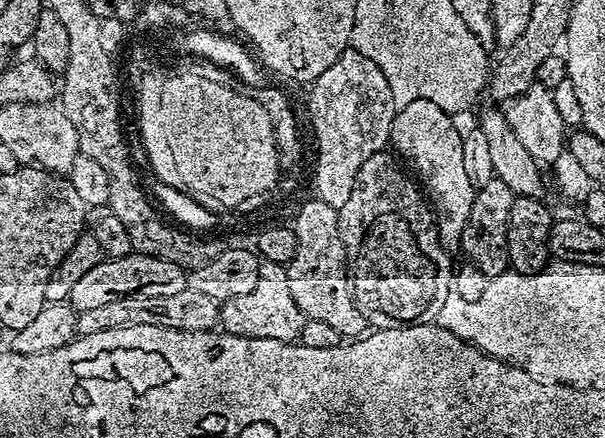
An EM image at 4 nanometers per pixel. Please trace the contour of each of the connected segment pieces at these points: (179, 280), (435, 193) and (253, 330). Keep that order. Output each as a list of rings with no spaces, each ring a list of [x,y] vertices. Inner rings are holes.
[[[135,250],[126,258],[105,259],[94,270],[87,274],[70,290],[67,303],[77,313],[95,310],[101,306],[110,306],[110,302],[118,302],[118,298],[127,296],[165,296],[166,294],[182,294],[188,286],[188,272],[174,266],[174,262],[166,262],[162,258],[147,256]]]
[[[430,99],[415,100],[403,105],[392,119],[390,144],[395,155],[414,173],[432,209],[441,247],[448,254],[456,254],[460,252],[460,239],[462,230],[466,230],[466,218],[470,218],[470,206],[474,206],[476,187],[470,182],[466,165],[462,163],[464,136],[436,103],[435,99]]]
[[[264,262],[260,265],[254,290],[221,303],[219,327],[238,338],[270,338],[290,344],[299,341],[305,319],[302,310],[298,310],[298,302],[290,295],[287,267]]]

